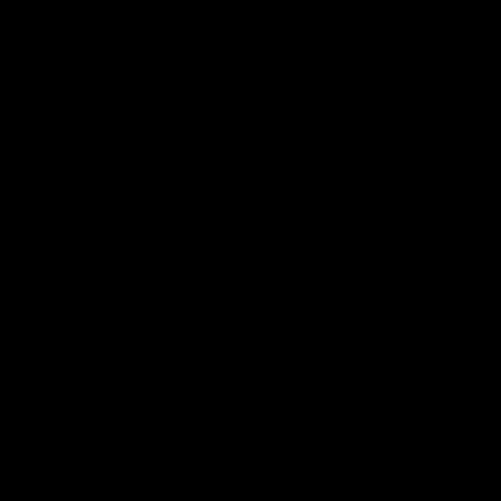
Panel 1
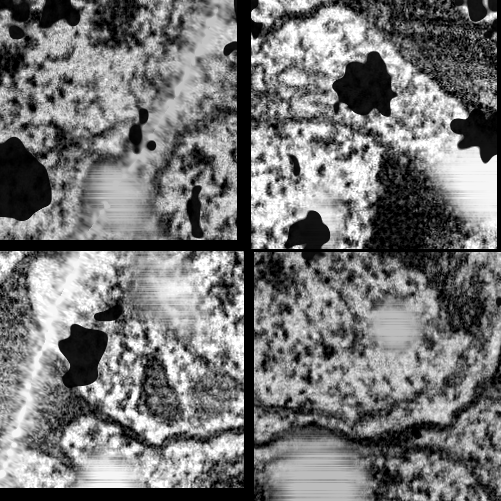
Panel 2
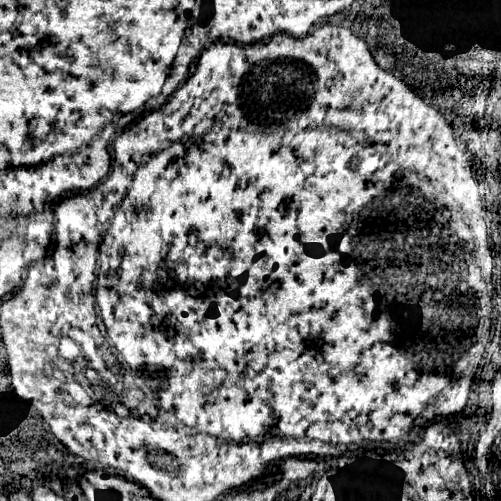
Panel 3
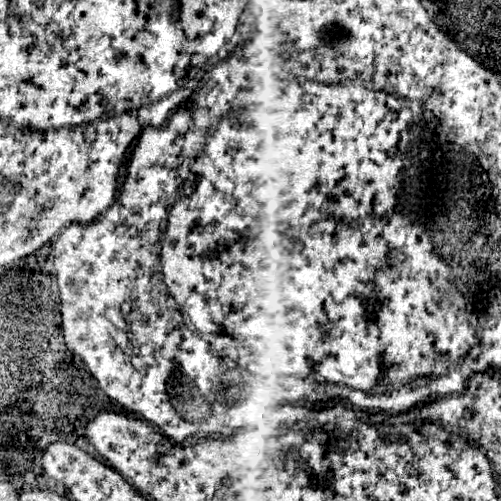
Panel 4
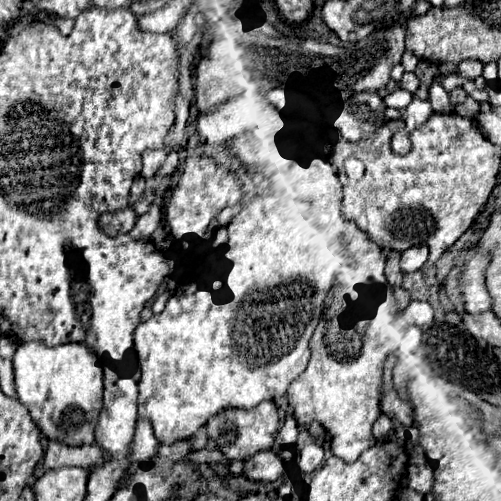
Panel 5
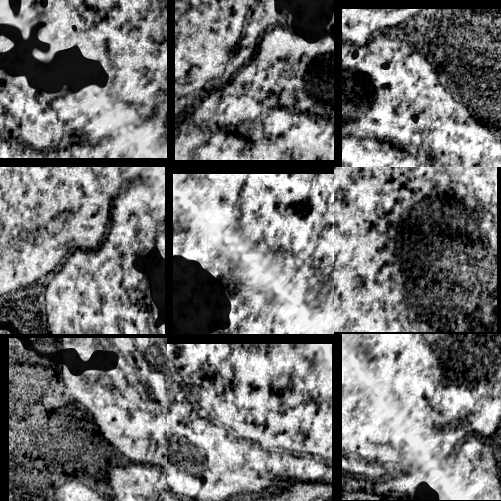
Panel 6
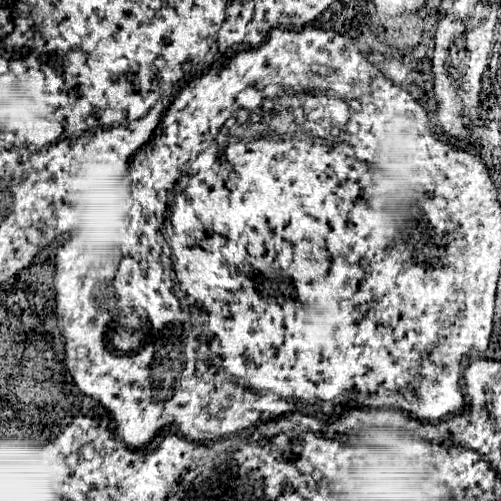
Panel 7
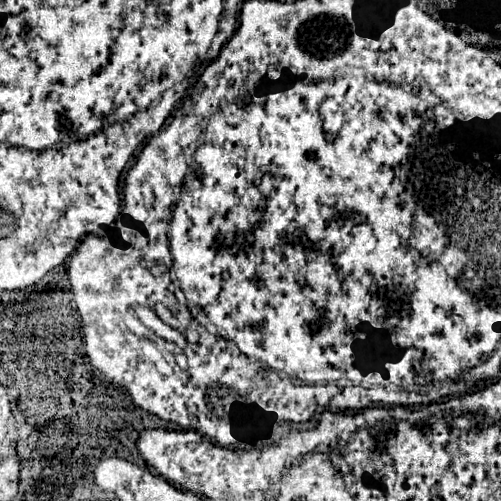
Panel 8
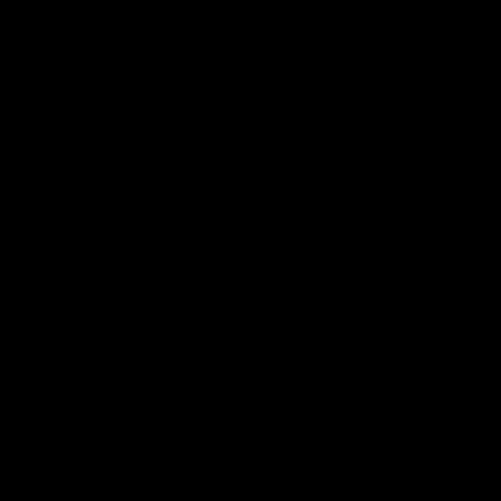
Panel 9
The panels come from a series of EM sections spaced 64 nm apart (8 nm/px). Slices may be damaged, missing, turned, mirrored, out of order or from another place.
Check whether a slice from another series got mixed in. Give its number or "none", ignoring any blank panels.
5

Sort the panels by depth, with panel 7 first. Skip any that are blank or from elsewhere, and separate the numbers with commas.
7, 2, 4, 8, 6, 3

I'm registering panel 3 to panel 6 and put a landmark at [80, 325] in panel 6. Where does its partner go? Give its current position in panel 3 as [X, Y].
[39, 340]

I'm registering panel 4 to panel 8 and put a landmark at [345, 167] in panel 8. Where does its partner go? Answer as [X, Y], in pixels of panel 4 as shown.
[339, 168]

